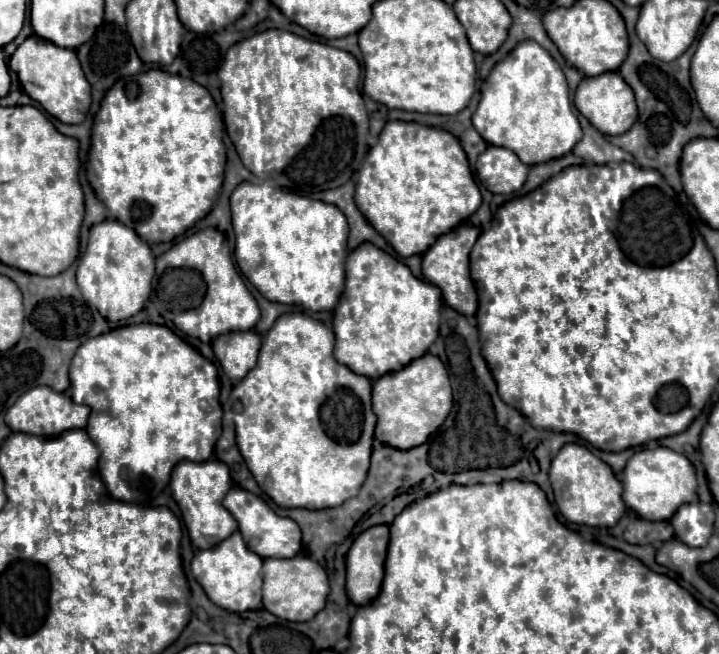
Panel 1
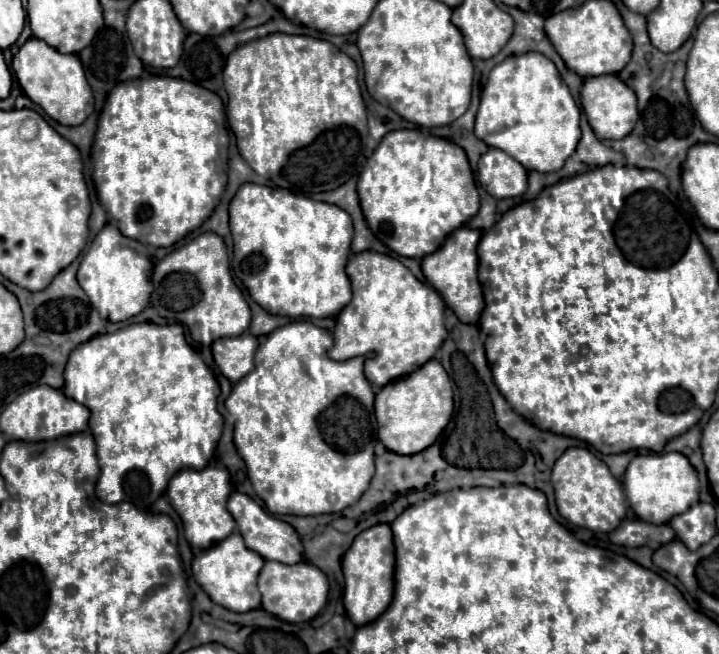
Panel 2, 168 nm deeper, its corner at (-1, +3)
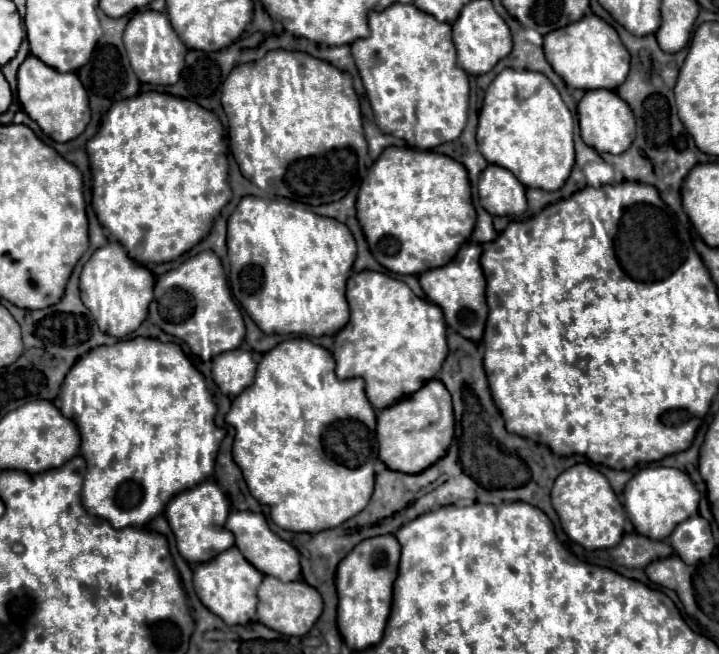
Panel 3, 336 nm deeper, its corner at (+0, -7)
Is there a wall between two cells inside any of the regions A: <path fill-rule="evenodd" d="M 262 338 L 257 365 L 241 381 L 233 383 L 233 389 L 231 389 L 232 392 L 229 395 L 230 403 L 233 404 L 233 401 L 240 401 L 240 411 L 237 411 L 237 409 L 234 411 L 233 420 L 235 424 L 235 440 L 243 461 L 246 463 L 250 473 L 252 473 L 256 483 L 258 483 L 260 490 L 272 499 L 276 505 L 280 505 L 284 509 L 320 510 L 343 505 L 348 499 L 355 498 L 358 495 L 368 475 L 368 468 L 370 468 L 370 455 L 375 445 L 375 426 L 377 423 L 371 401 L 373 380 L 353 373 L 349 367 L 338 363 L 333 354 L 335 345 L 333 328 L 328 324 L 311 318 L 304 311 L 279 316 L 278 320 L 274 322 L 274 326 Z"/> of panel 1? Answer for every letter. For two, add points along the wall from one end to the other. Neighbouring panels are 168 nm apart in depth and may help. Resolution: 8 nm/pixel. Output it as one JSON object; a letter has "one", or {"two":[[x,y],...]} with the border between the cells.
{"A":"one"}

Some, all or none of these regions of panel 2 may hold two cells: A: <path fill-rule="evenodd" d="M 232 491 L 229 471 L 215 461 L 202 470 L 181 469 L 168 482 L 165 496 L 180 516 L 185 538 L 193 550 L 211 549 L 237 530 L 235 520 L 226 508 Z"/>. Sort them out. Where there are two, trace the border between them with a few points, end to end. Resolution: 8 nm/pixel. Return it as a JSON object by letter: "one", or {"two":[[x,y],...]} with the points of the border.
{"A":"one"}

